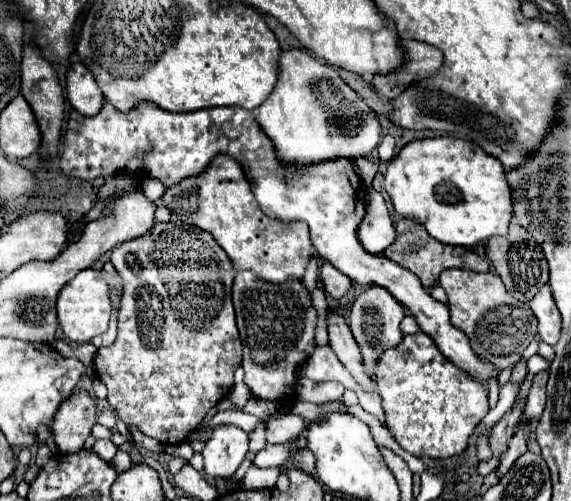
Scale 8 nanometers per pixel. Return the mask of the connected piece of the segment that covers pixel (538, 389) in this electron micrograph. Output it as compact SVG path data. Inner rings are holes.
M542 370L542 372L534 374L534 378L532 378L532 388L528 392L528 400L526 400L526 408L524 408L524 414L528 414L532 420L538 420L544 412L546 382L548 382L548 370Z

